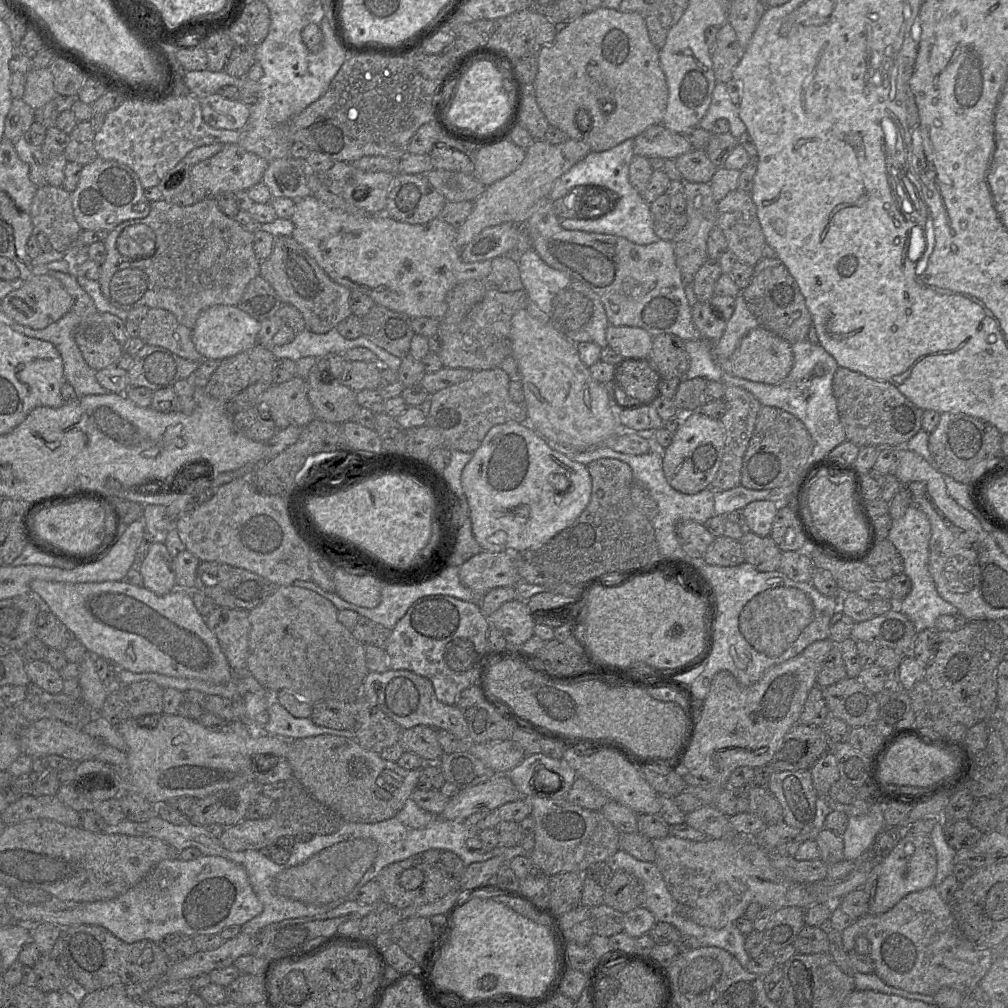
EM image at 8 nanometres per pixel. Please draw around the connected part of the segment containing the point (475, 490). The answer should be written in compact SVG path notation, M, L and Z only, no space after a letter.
M507 421L493 426L465 465L461 483L466 495L472 531L483 551L523 554L548 542L569 526L587 507L592 480L587 465L552 449L528 423Z

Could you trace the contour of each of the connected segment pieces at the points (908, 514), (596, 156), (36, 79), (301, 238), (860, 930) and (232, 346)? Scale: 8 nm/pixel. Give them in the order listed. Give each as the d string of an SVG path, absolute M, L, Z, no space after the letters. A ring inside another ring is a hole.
M913 504L908 507L901 518L892 521L892 527L887 537L901 555L904 563L903 573L911 581L909 594L900 602L895 603L895 607L912 622L917 633L934 630L936 620L940 616L958 614L958 610L953 605L939 596L929 572L930 537L931 525L926 514Z
M627 139L610 150L590 152L585 158L564 173L553 185L548 194L550 201L557 200L574 189L588 188L589 191L601 191L594 194L594 205L589 215L579 215L572 219L560 220L566 230L585 231L587 233L610 234L624 237L638 245L649 245L659 240L654 232L654 217L648 204L629 181L629 167L633 159L634 139ZM604 202L614 202L613 209L604 212Z
M48 68L31 69L26 74L24 93L21 99L33 110L36 110L56 96L53 76Z
M313 195L299 199L295 203L295 211L291 217L294 230L291 237L296 240L304 250L317 262L317 264L327 273L327 275L338 284L350 290L361 291L368 294L376 303L390 310L404 313L411 318L431 317L440 320L447 311L447 295L458 284L467 280L483 280L489 276L492 268L491 260L467 263L461 259L461 248L457 245L457 229L451 224L435 218L427 223L410 224L397 221L385 214L367 214L366 212L346 212L327 206Z
M935 886L906 895L884 914L860 917L841 934L846 952L855 949L858 936L866 937L870 943L874 973L887 985L910 993L934 996L942 987L955 988L962 993L970 992L978 986L995 958L994 949L978 948L965 938L956 925L949 904L940 897Z
M214 305L201 312L194 328L192 341L203 359L221 361L235 356L257 344L261 321L256 320L235 305Z

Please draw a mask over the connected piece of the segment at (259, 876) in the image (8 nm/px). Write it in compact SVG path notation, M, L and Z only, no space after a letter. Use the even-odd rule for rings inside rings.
M411 798L392 818L376 823L345 823L337 832L329 835L315 835L309 842L296 842L289 859L283 864L273 862L265 850L229 851L204 826L191 823L175 825L156 815L145 822L133 822L125 819L117 825L107 826L108 834L124 834L140 837L154 837L170 845L176 856L183 849L194 847L205 856L220 856L241 865L247 872L249 881L263 905L262 912L241 927L241 932L256 935L264 927L286 919L325 914L343 903L356 900L360 888L375 880L379 872L389 864L405 860L427 850L448 850L455 853L465 864L483 862L491 858L501 858L508 862L518 855L528 855L519 845L515 847L497 846L491 851L471 852L466 846L466 831L463 821L450 821L421 809Z

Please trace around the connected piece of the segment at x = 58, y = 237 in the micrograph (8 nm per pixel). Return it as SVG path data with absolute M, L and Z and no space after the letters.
M46 184L37 188L31 220L35 230L43 232L60 253L65 253L82 231L74 217L71 193L62 186Z

